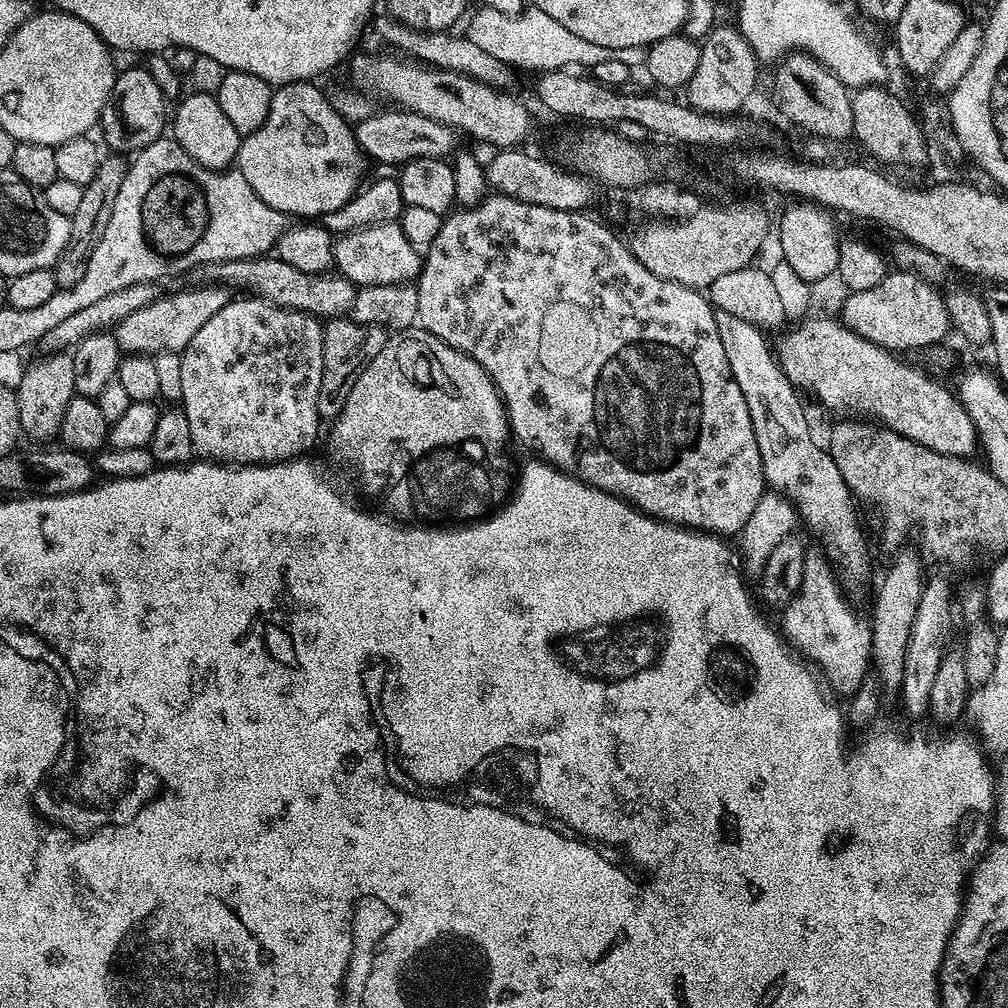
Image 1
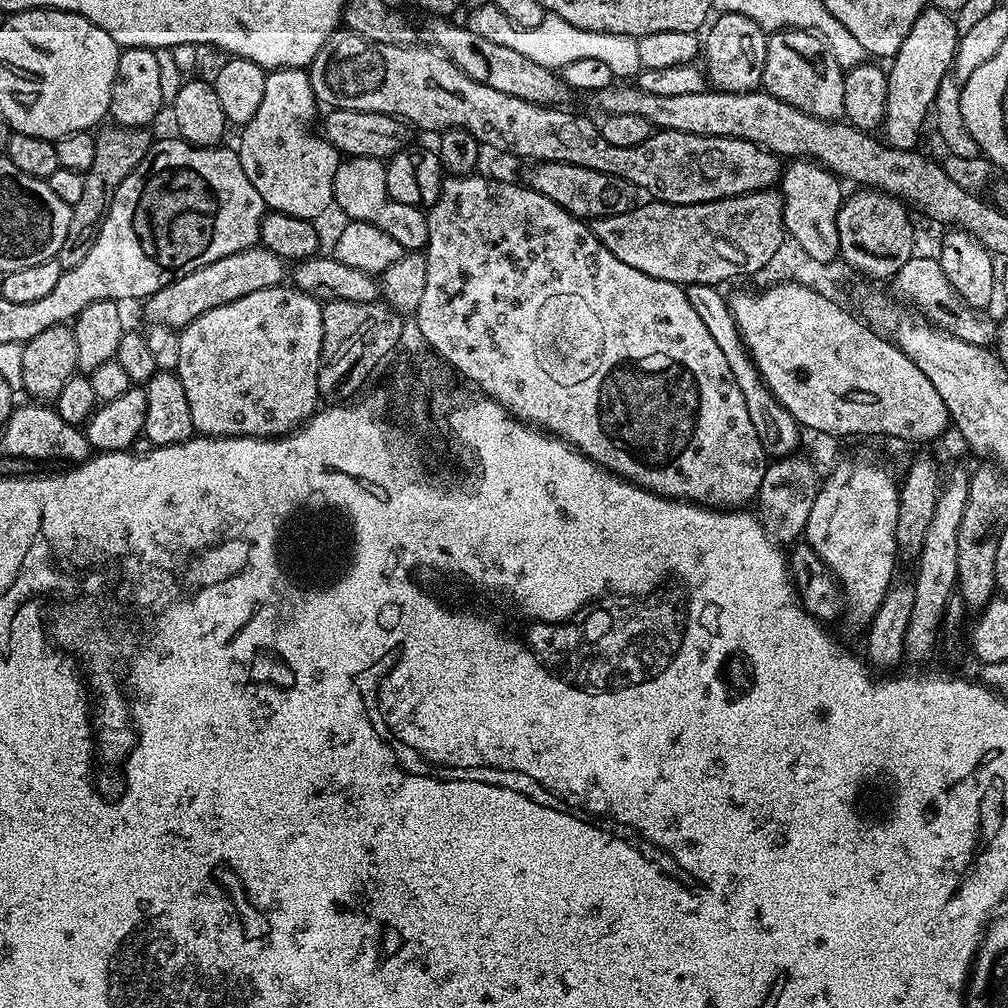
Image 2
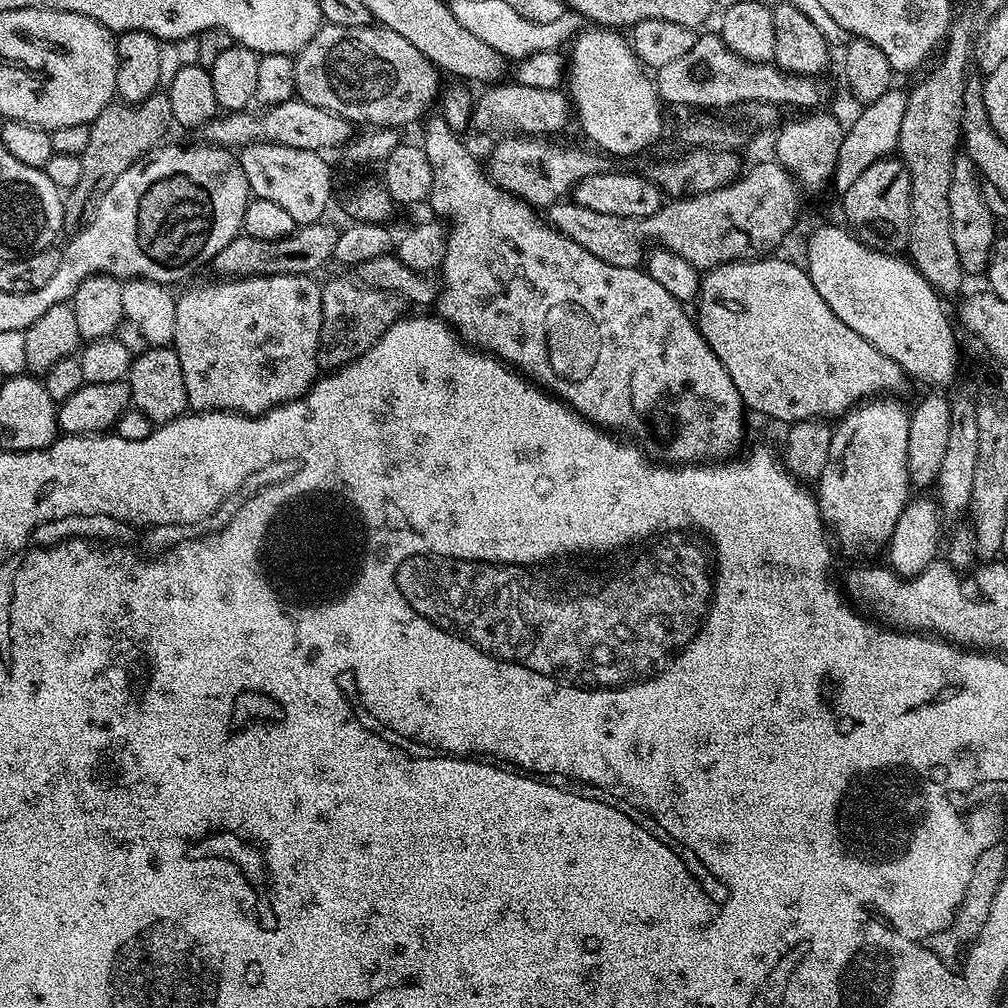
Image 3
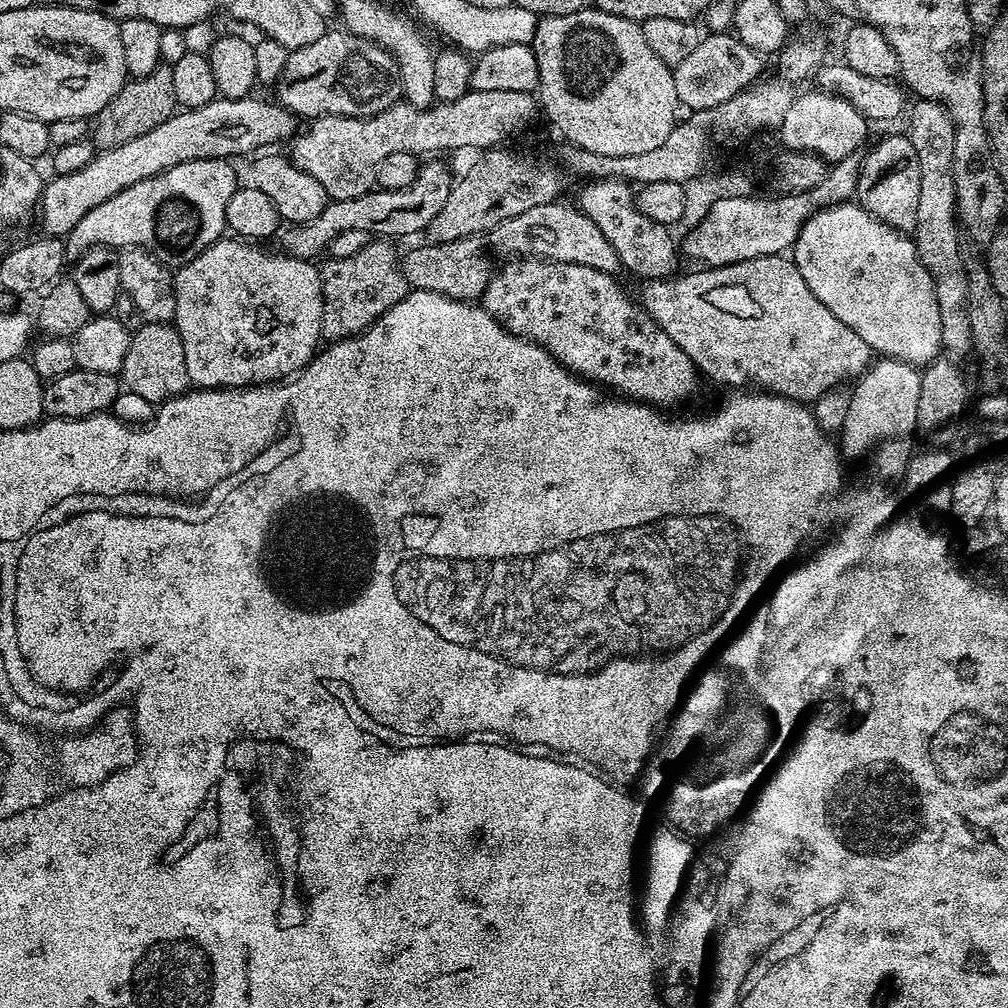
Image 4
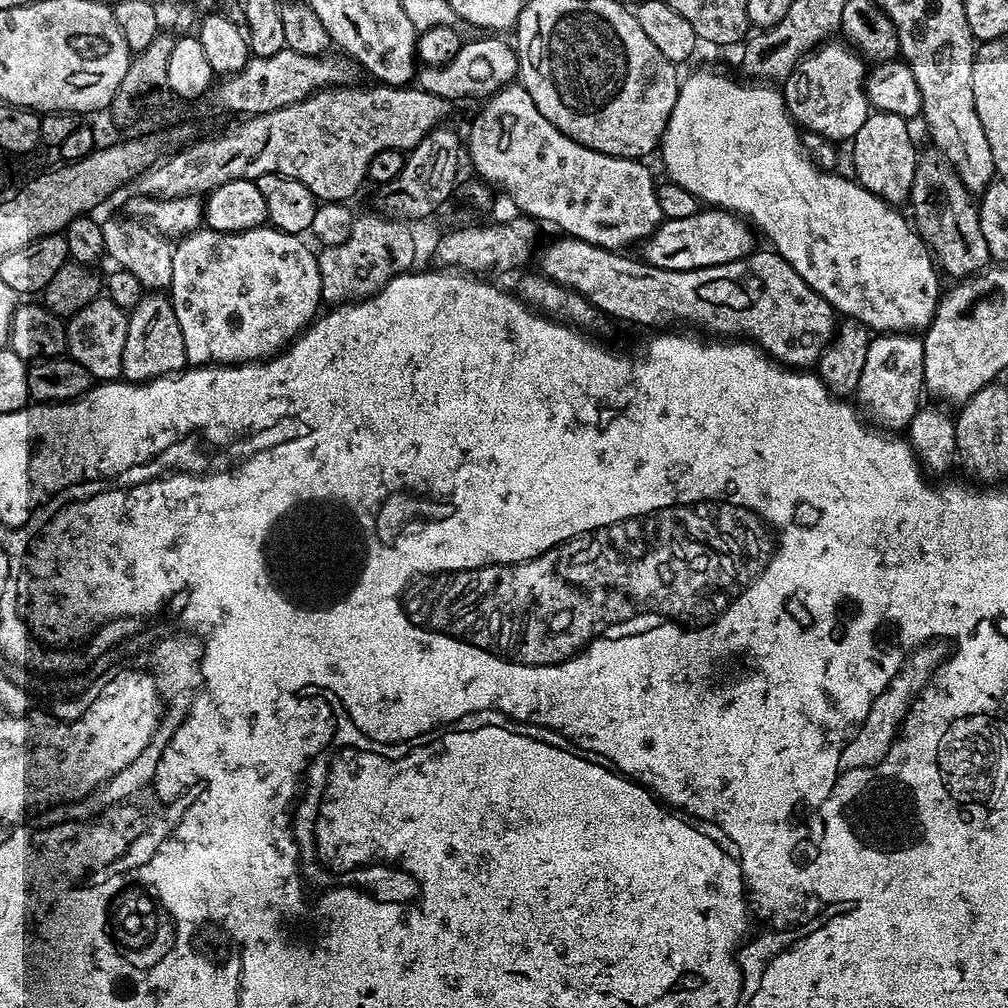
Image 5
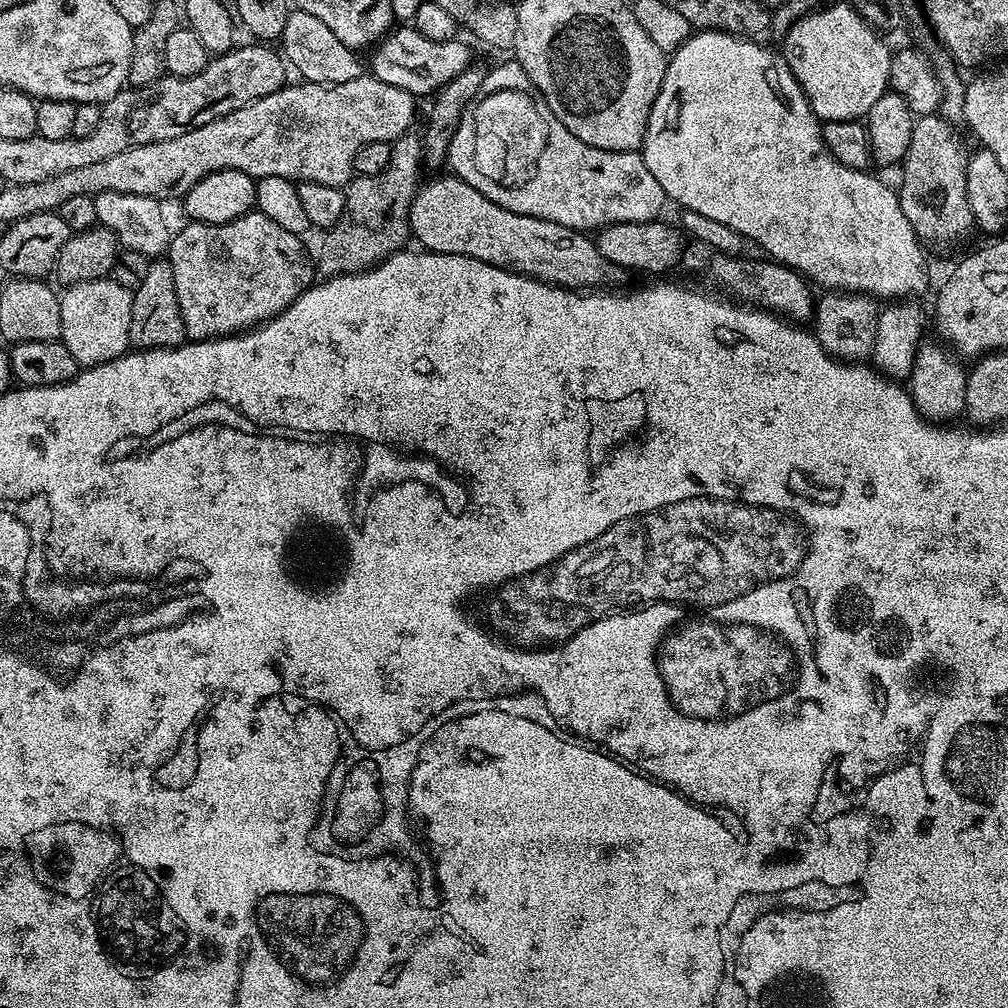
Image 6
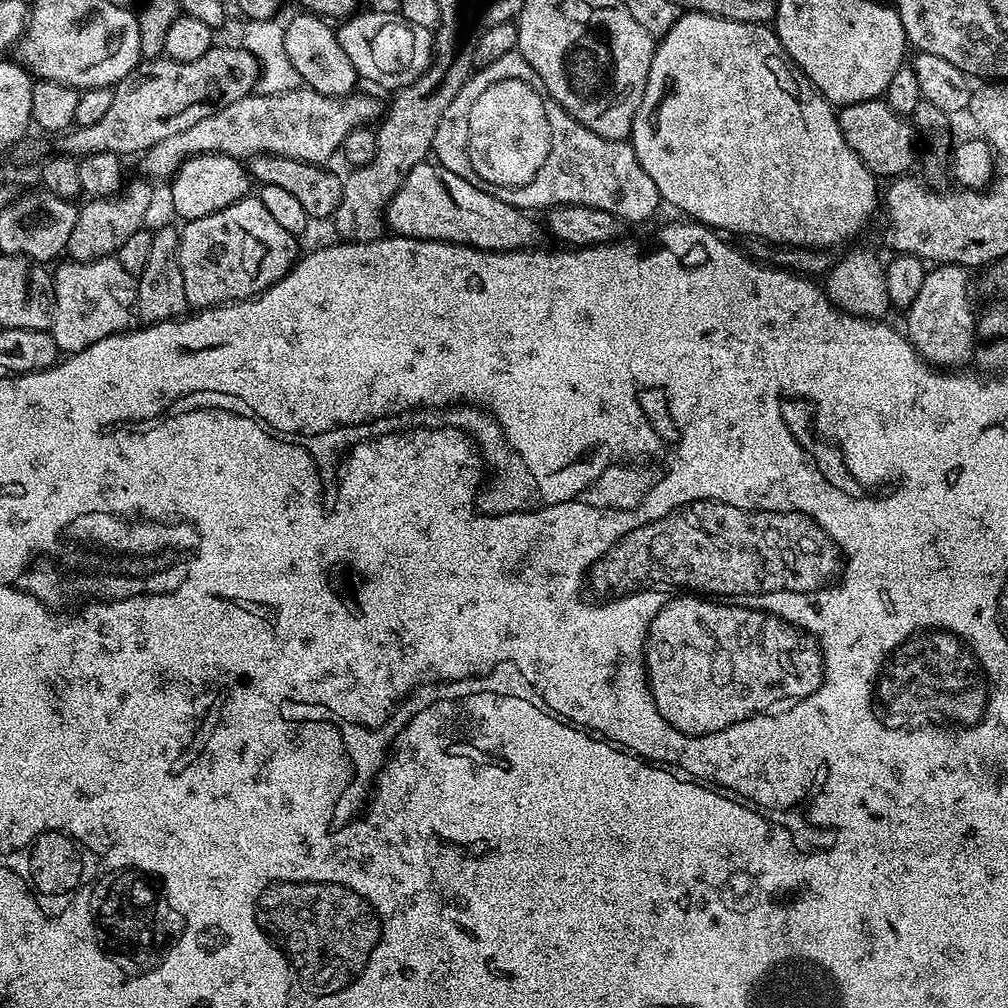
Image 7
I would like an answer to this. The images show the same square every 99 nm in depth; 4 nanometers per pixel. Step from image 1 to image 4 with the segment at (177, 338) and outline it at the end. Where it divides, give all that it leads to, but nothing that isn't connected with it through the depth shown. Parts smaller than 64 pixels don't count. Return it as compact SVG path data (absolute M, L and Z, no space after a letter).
M440 158L425 159L414 180L408 186L402 186L400 190L376 188L358 198L329 199L322 214L318 214L318 218L310 218L301 224L285 227L279 233L279 251L303 260L315 261L316 255L323 248L325 251L342 230L362 230L372 238L396 238L392 236L412 236L415 232L423 233L434 220L434 214L442 210L446 198L450 198L453 183L454 176L448 173Z

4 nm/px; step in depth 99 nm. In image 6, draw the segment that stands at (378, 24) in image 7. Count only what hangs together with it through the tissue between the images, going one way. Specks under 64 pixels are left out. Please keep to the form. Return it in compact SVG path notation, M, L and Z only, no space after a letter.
M415 26L393 27L388 35L371 49L371 52L373 51L371 75L377 76L382 82L390 82L390 86L398 86L398 90L406 90L417 98L423 98L428 94L430 96L439 92L445 84L450 83L458 74L462 74L473 63L472 52L463 44L462 40L457 38L434 42L421 34Z

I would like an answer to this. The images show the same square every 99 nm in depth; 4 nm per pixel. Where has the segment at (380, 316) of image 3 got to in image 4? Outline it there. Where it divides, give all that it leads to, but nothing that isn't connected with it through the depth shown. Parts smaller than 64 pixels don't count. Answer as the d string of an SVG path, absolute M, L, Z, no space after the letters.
M384 238L369 239L356 254L348 258L332 256L319 265L322 286L322 326L320 335L325 341L345 340L360 333L394 306L410 291L410 285L400 269L400 256L395 243Z

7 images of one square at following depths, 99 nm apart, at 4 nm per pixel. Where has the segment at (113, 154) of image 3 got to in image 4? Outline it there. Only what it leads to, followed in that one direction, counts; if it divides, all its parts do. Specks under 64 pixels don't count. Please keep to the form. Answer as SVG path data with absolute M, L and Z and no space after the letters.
M162 62L150 74L129 79L102 106L102 110L94 118L90 128L90 139L97 149L112 148L122 142L130 142L130 138L138 138L138 134L146 134L146 130L154 130L154 126L162 126L177 111L178 105L174 98L174 74L172 64Z

